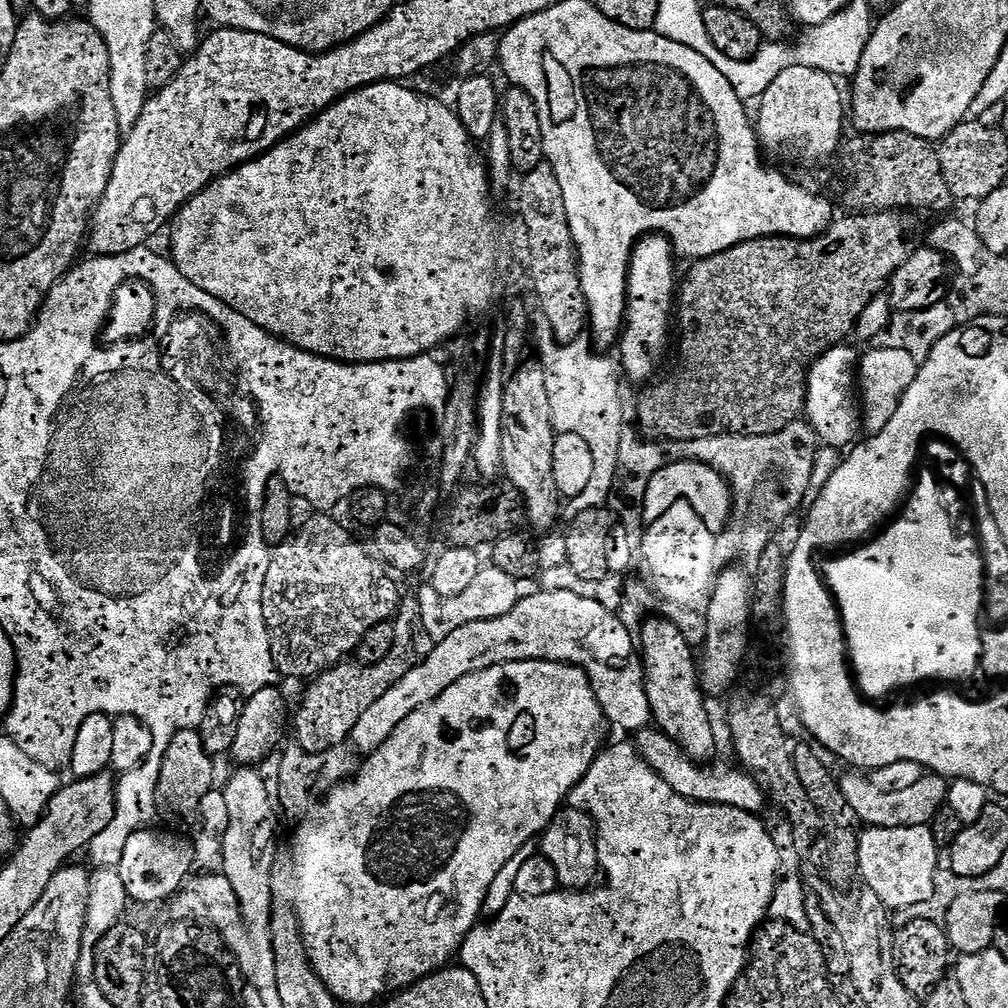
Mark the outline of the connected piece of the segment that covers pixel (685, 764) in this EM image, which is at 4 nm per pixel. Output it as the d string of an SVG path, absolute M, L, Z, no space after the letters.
M655 726L642 728L635 733L634 743L636 749L640 751L640 757L663 778L666 786L670 786L678 794L682 794L682 798L699 804L721 804L743 812L763 813L766 795L759 788L751 773L735 763L732 763L733 765L716 764L717 762L694 760L676 745L675 740L671 740L668 735Z

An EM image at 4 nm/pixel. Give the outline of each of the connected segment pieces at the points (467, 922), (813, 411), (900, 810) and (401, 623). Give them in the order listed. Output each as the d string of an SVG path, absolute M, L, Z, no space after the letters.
M553 660L506 662L478 670L454 682L448 690L438 694L434 702L414 710L414 714L410 714L410 718L399 724L390 738L386 738L384 745L363 761L362 767L351 779L337 784L323 797L318 808L320 821L305 838L300 853L295 853L294 859L304 941L317 974L337 1002L344 1005L383 1001L405 988L411 988L422 978L439 972L451 961L448 960L451 956L453 959L459 953L464 940L481 919L487 890L494 878L528 840L537 839L547 829L550 821L571 797L573 786L583 778L586 770L590 770L596 755L602 751L604 728L604 711L600 708L587 674L581 668Z
M848 342L835 344L812 363L808 371L808 397L804 403L806 420L812 423L811 431L816 432L819 443L837 450L855 445L862 436L862 408L858 403L858 352L850 345Z
M848 770L845 776L839 777L840 789L846 802L850 802L850 807L854 809L857 821L861 825L870 828L897 828L898 826L928 826L938 813L938 808L948 802L949 781L945 777L935 774L926 774L919 782L914 782L914 786L903 790L878 790L874 782L863 771Z
M405 595L401 599L398 615L394 620L396 633L394 647L390 654L377 664L365 664L361 672L348 672L347 663L341 662L326 672L321 672L307 685L308 693L296 712L296 736L301 748L308 752L325 752L328 748L341 747L351 737L354 726L390 686L401 682L410 670L414 670L435 650L437 641L430 638L430 630L426 630L426 622L422 622L422 606L419 595Z

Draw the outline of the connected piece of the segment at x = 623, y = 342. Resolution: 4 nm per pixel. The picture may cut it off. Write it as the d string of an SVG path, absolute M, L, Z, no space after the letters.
M649 234L644 239L639 240L636 243L636 249L632 251L632 260L628 264L626 319L624 331L618 341L618 349L620 348L618 364L622 369L623 375L636 386L651 381L657 375L656 367L659 366L660 359L664 356L664 347L668 344L668 327L671 324L673 327L674 324L674 297L678 292L678 272L676 276L675 262L677 263L674 259L674 249L667 236Z

